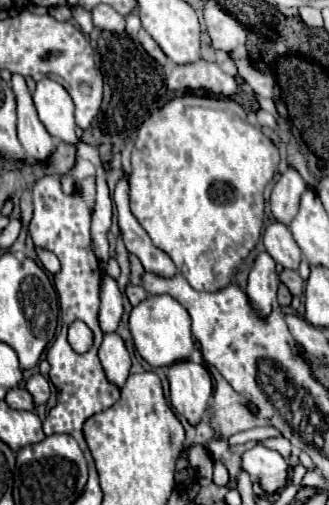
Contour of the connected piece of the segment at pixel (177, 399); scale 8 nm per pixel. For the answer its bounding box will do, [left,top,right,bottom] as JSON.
[166,359,212,425]

